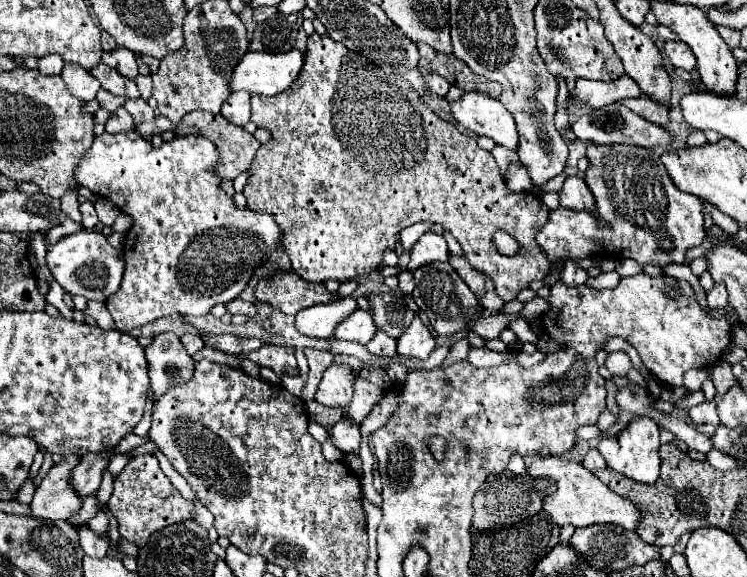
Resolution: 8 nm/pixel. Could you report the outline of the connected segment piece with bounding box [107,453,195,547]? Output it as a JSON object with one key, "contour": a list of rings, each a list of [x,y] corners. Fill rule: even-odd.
{"contour":[[[149,453],[133,457],[123,467],[123,471],[115,477],[115,491],[113,491],[107,507],[119,523],[121,537],[133,541],[137,547],[143,547],[155,531],[159,531],[171,523],[195,519],[193,503],[185,501],[181,497],[181,493],[171,485],[167,475],[161,471],[157,457],[149,455]]]}

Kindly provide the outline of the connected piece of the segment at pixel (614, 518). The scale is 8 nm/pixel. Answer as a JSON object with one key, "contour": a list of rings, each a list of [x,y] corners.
{"contour":[[[539,457],[527,467],[527,473],[531,477],[551,477],[555,481],[557,491],[555,495],[543,497],[543,511],[547,511],[559,527],[565,527],[565,525],[585,527],[593,523],[615,523],[615,525],[623,525],[625,529],[635,531],[635,527],[641,521],[641,513],[631,505],[631,501],[617,497],[615,492],[607,489],[607,485],[603,485],[579,461],[567,461],[561,457]]]}

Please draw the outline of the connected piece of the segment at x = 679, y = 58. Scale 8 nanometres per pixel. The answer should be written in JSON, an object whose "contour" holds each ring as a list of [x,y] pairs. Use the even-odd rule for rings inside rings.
{"contour":[[[665,41],[663,51],[669,57],[669,61],[679,69],[691,71],[697,67],[697,59],[695,59],[693,51],[683,41]]]}

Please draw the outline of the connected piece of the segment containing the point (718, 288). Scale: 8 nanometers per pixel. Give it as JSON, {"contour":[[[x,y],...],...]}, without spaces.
{"contour":[[[715,283],[713,291],[707,293],[707,303],[709,303],[711,309],[723,309],[723,307],[727,307],[727,289],[725,289],[725,285]]]}

